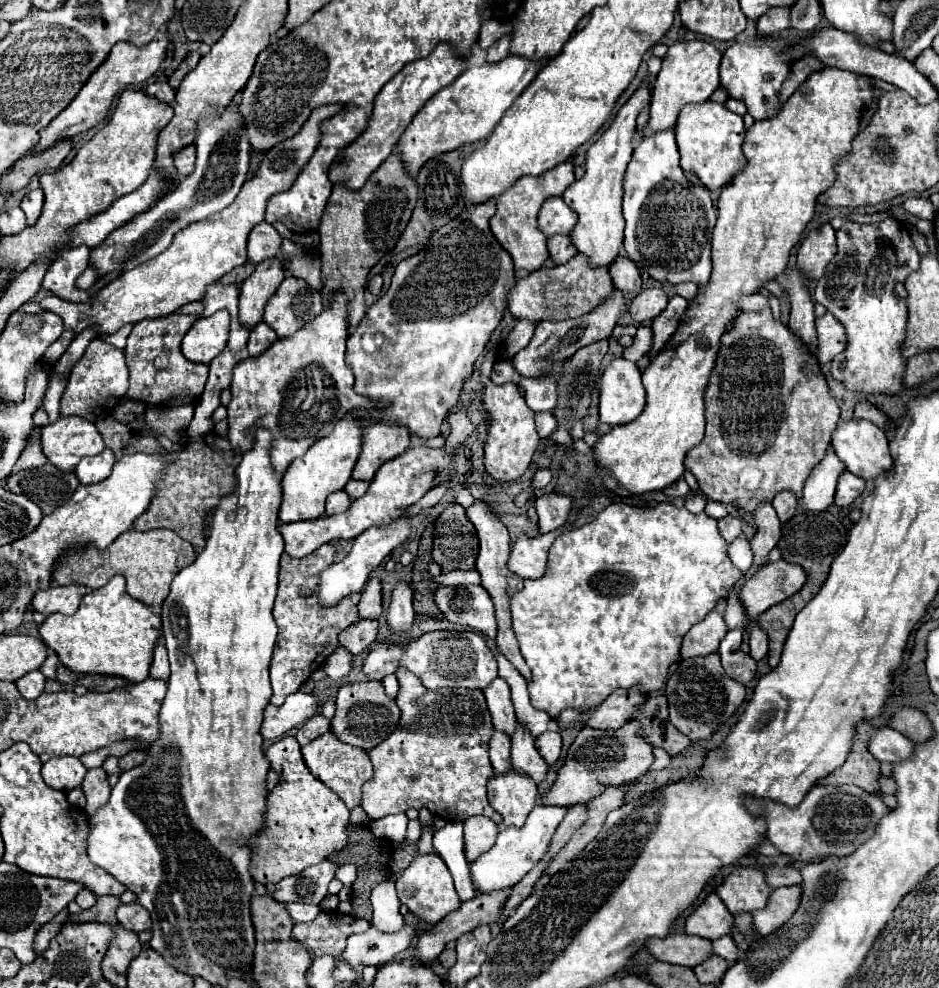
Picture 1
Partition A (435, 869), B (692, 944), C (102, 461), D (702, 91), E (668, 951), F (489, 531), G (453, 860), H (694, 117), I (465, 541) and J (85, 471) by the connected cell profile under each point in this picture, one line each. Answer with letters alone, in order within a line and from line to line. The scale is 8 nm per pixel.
A
B E
C J
D
F
G
H
I

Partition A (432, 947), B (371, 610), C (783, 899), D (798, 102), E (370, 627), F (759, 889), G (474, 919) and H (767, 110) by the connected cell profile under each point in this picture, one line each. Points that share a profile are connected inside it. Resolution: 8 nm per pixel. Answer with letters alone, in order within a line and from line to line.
A G
B
C
D
E
F
H

